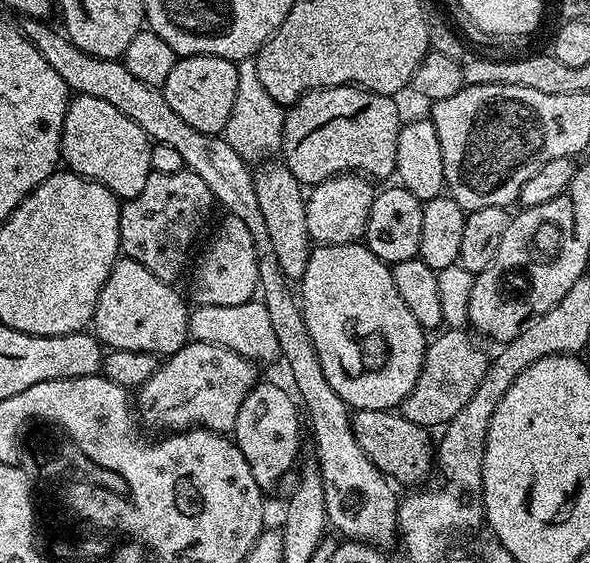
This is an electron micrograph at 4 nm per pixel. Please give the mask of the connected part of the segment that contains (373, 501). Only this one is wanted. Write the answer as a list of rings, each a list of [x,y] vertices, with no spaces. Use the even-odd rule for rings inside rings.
[[[24,17],[21,28],[29,43],[41,51],[45,63],[49,63],[49,67],[53,67],[53,71],[65,79],[68,90],[75,95],[84,93],[93,95],[93,99],[105,99],[105,103],[117,107],[121,115],[129,115],[129,119],[133,119],[133,123],[137,123],[137,127],[141,127],[141,131],[145,131],[145,135],[154,144],[174,147],[181,154],[184,166],[205,179],[212,198],[218,204],[220,201],[230,216],[241,219],[241,223],[249,227],[257,255],[258,292],[264,307],[269,311],[273,335],[277,335],[279,357],[287,364],[287,369],[295,380],[294,392],[297,397],[299,392],[300,399],[307,404],[306,418],[308,415],[311,419],[311,433],[315,436],[313,457],[325,487],[327,520],[344,533],[344,538],[387,547],[391,540],[396,540],[399,531],[400,498],[395,497],[391,490],[392,482],[373,464],[369,455],[361,451],[361,443],[357,443],[351,427],[352,410],[343,402],[341,395],[329,387],[329,379],[325,379],[325,371],[321,371],[321,359],[317,359],[317,347],[313,347],[313,339],[309,339],[309,327],[305,327],[300,302],[296,294],[295,297],[291,294],[292,286],[281,271],[281,263],[277,263],[277,254],[269,240],[269,231],[265,228],[265,219],[257,204],[252,166],[247,166],[250,164],[241,155],[237,155],[237,151],[233,151],[233,147],[229,147],[221,135],[189,127],[189,123],[185,123],[185,119],[181,119],[181,115],[169,107],[169,99],[165,99],[160,86],[141,83],[141,79],[136,79],[122,60],[94,57],[81,51],[58,28],[50,29],[47,24],[46,20],[39,17]]]

